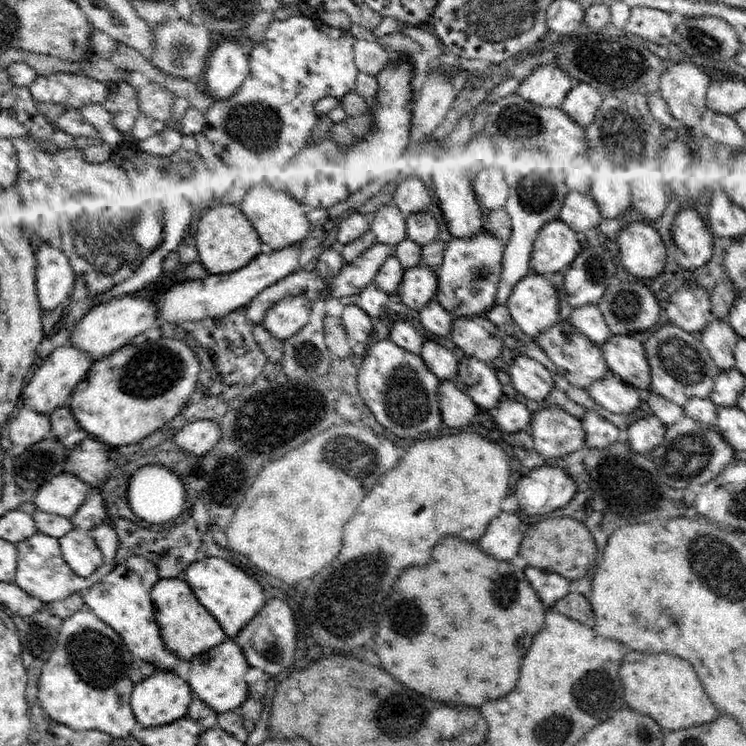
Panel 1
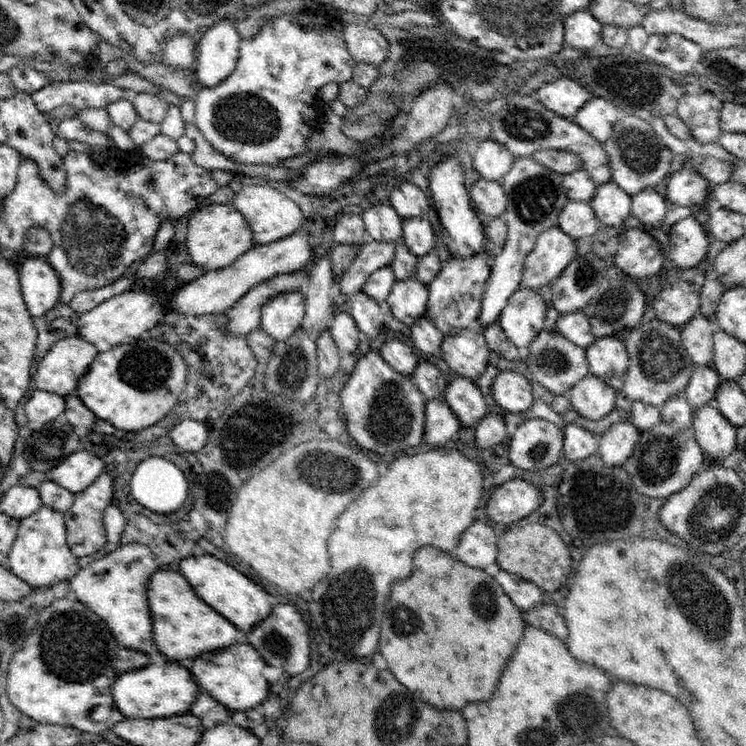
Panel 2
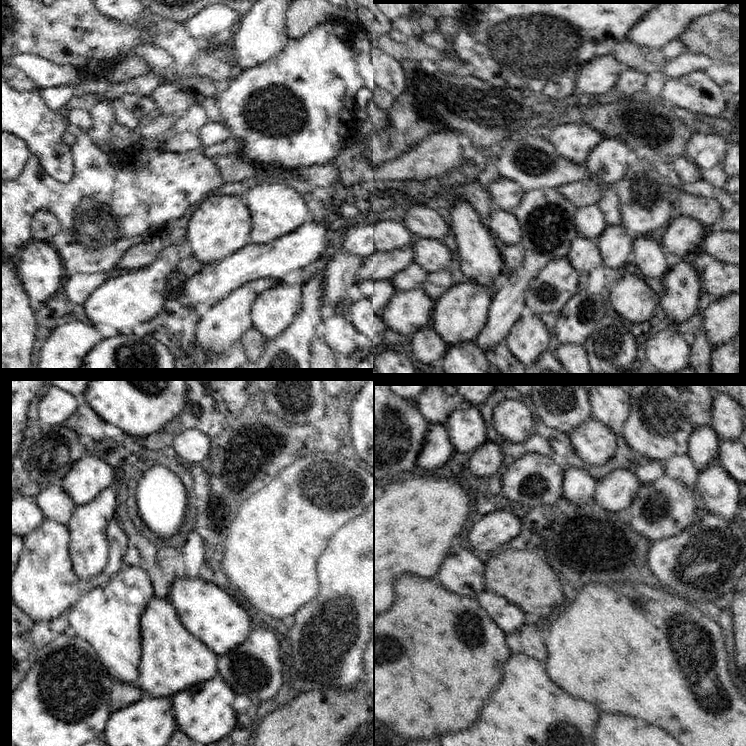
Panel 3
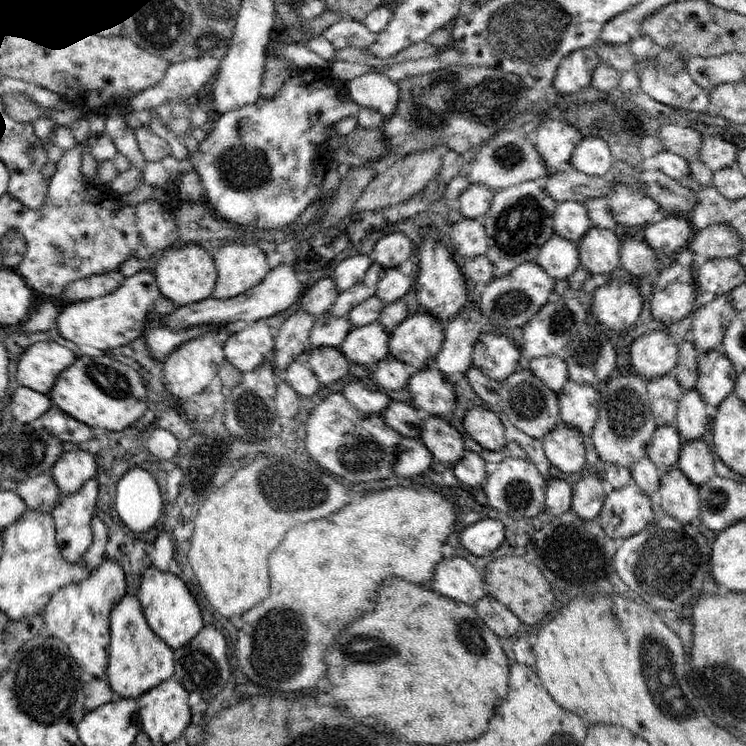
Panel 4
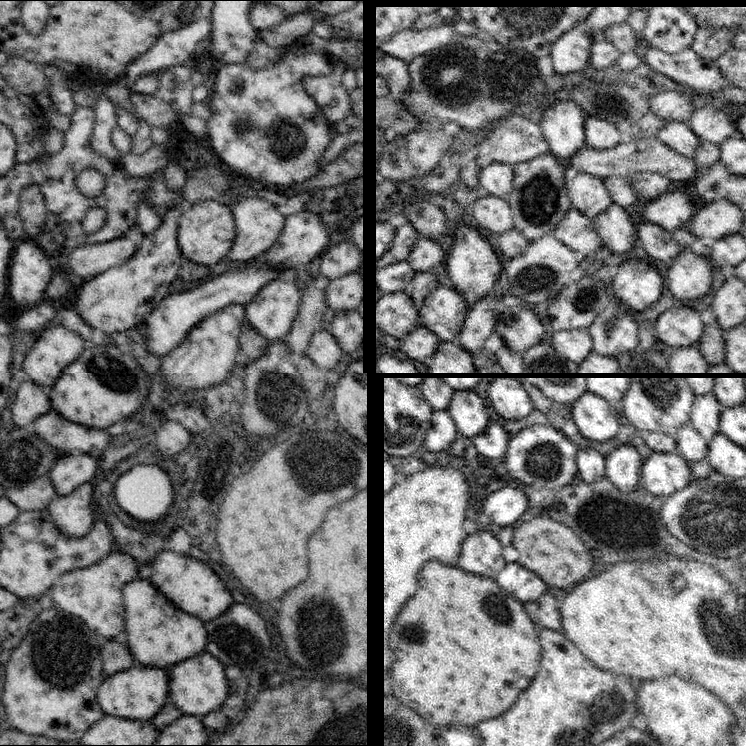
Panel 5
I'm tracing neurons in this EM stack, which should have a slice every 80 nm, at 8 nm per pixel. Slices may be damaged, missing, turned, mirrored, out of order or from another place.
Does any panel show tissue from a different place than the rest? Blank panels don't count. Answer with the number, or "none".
none

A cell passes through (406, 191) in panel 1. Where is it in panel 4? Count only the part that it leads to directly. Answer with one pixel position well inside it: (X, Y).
(390, 250)

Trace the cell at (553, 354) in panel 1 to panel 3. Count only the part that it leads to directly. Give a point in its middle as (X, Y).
(559, 400)

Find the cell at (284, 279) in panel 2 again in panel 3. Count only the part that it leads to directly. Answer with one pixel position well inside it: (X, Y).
(216, 332)

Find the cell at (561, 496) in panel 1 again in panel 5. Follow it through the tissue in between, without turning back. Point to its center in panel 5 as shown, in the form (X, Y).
(505, 507)

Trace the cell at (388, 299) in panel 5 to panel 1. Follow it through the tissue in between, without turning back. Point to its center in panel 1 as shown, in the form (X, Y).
(419, 285)

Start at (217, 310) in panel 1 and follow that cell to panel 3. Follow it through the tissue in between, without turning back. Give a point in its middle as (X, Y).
(214, 282)

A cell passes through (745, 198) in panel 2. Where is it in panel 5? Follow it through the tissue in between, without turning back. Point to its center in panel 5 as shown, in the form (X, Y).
(722, 218)

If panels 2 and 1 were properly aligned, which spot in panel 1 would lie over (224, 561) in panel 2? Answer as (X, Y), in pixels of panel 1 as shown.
(221, 560)

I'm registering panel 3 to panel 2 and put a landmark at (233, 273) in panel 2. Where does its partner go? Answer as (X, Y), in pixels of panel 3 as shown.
(227, 272)

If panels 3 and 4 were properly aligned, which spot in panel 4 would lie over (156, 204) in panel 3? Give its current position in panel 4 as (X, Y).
(125, 245)

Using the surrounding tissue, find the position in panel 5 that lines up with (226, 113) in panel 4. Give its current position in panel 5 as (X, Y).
(220, 75)

